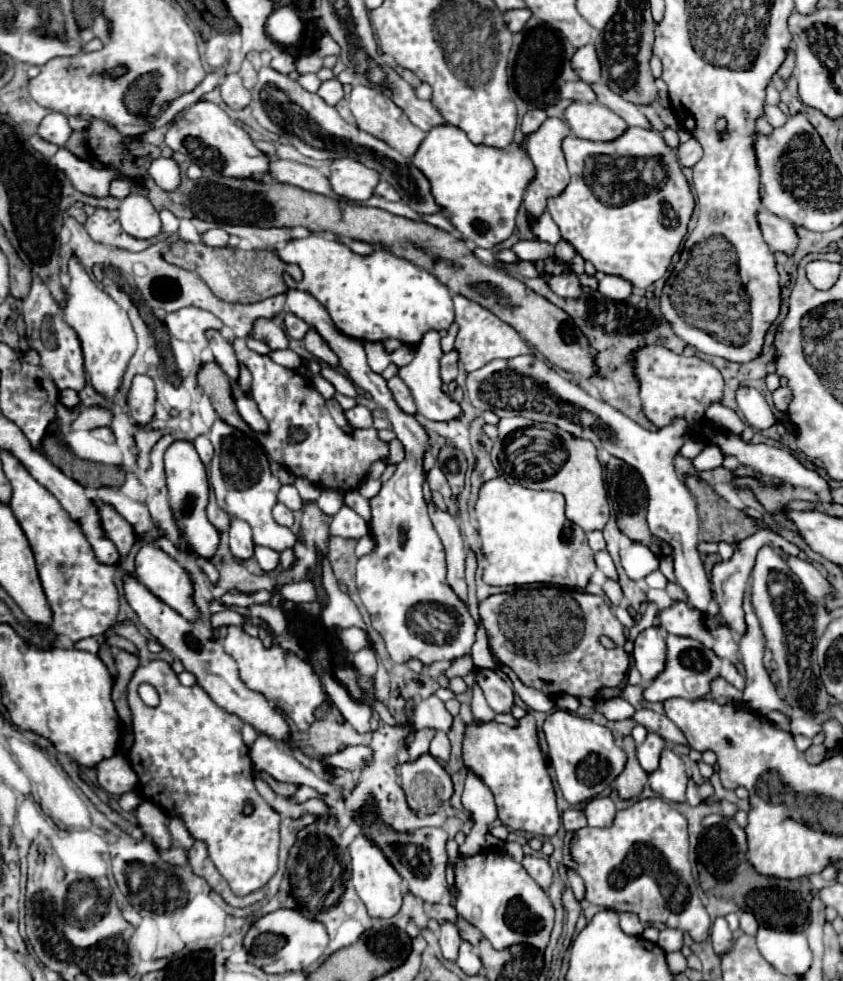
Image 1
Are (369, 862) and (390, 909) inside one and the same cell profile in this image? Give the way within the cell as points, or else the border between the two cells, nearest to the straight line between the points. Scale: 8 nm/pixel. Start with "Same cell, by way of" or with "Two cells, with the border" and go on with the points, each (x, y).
Same cell, by way of (381, 884)

